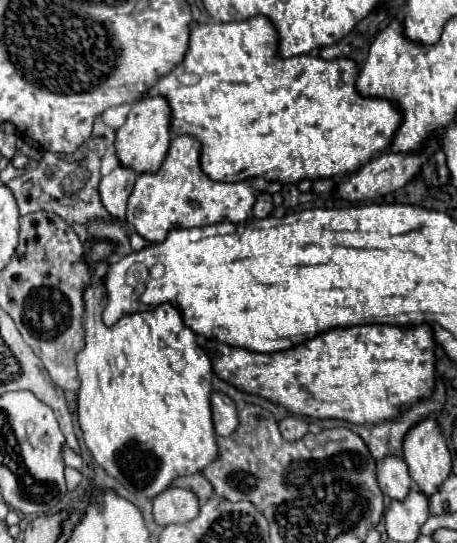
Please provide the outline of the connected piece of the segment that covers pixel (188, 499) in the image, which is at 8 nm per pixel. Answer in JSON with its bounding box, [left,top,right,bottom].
[153,488,199,526]

